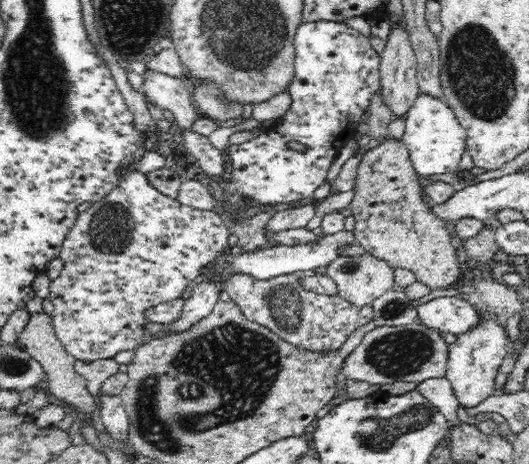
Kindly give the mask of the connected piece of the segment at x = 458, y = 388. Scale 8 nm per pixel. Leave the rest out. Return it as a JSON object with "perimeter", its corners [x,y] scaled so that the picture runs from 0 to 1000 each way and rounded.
{"perimeter":[[[921,668],[909,670],[907,679],[909,698],[864,724],[864,735],[847,750],[843,817],[853,825],[868,873],[879,881],[894,881],[934,849],[941,800],[958,793],[955,769],[968,759],[966,737],[951,700],[940,694],[940,681]]]}

